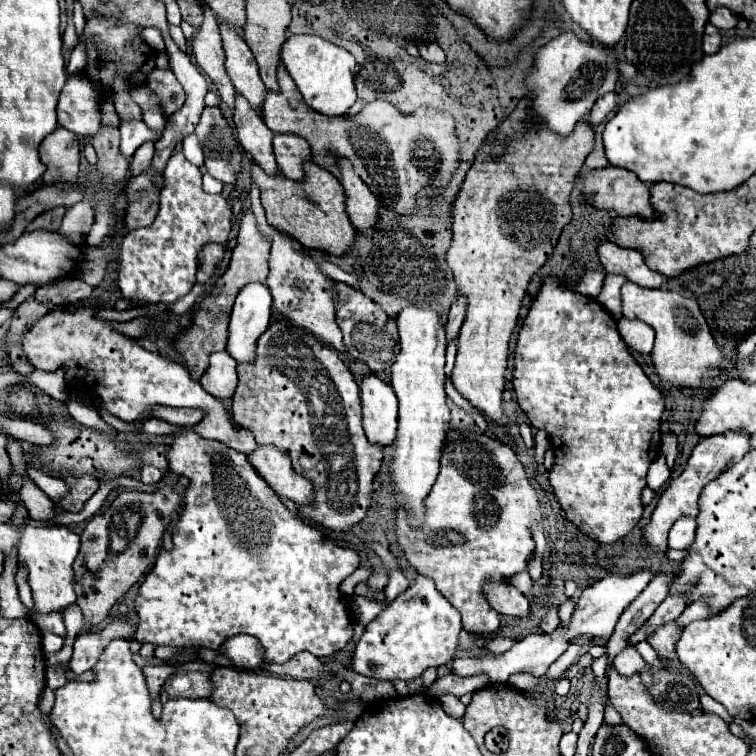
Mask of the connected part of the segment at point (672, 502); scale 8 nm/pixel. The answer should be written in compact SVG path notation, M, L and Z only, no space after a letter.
M733 430L733 432L727 432L727 434L701 438L701 442L693 448L693 452L691 452L691 456L687 460L685 470L661 494L661 498L659 498L659 502L655 506L655 512L651 516L651 522L645 528L645 540L653 550L661 550L661 552L667 550L667 534L669 534L673 522L677 518L681 518L681 516L695 516L697 514L697 510L699 510L697 500L699 500L699 494L705 488L705 484L711 482L713 478L717 478L731 464L739 462L745 456L745 452L751 450L749 438L751 436L745 434L745 430Z

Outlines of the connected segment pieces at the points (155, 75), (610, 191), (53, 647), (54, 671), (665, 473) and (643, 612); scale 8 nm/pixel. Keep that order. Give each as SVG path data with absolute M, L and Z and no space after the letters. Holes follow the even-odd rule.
M155 68L155 70L149 74L149 78L147 78L145 84L159 94L159 98L163 100L165 112L167 112L169 116L183 106L185 94L183 94L181 84L177 82L177 78L175 78L175 74L173 74L171 70L159 70L159 68ZM177 98L181 98L181 102L175 102Z
M607 166L603 170L591 170L583 180L585 180L583 192L589 196L589 200L595 208L617 212L617 216L637 216L643 220L655 220L657 218L655 210L651 206L649 186L645 182L641 182L635 174L631 174L623 168Z
M45 632L45 634L43 634L43 650L45 650L45 652L55 654L55 652L59 652L61 648L63 648L63 638L59 638L59 636L51 634L51 632Z
M61 664L47 668L47 688L61 688L65 684L65 676L61 672Z
M659 456L659 458L651 464L651 468L649 468L649 472L647 472L647 486L649 486L651 490L659 490L661 484L663 484L667 478L669 478L669 466L667 466L665 458Z
M659 572L649 586L627 606L627 610L621 614L613 636L607 642L607 654L609 654L609 666L613 658L627 646L627 638L655 612L655 608L667 598L669 588L673 586L677 574L675 572Z

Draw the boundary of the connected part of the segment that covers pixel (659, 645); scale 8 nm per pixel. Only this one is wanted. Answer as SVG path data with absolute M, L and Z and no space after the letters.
M671 620L671 622L667 622L667 624L663 624L663 626L655 628L655 630L651 630L651 632L647 634L647 642L649 642L651 648L657 652L659 658L673 660L675 654L677 654L675 646L677 646L677 642L679 642L679 638L681 638L681 632L683 632L683 630L681 630L679 622L677 622L677 620Z

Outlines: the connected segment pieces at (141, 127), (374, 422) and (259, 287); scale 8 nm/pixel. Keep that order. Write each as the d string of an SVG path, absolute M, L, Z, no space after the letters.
M121 118L119 122L121 128L121 154L125 158L131 158L135 154L135 150L153 138L153 132L147 130L147 126L141 120L133 120L133 118Z
M373 374L363 378L361 406L363 428L369 442L391 446L397 432L397 398L391 386Z
M247 284L233 306L229 324L227 352L237 362L251 362L255 358L257 338L267 330L271 316L271 294L265 284Z

